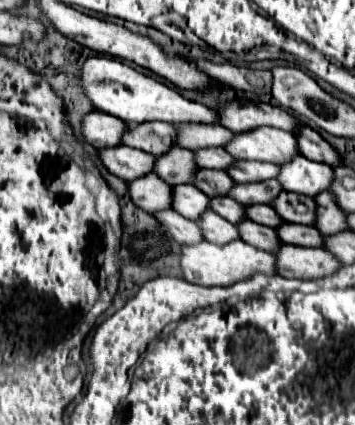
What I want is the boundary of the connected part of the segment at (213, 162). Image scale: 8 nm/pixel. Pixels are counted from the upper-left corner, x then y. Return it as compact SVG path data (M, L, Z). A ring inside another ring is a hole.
M207 148L207 150L197 150L195 160L201 168L219 168L225 170L235 158L229 158L223 148Z

